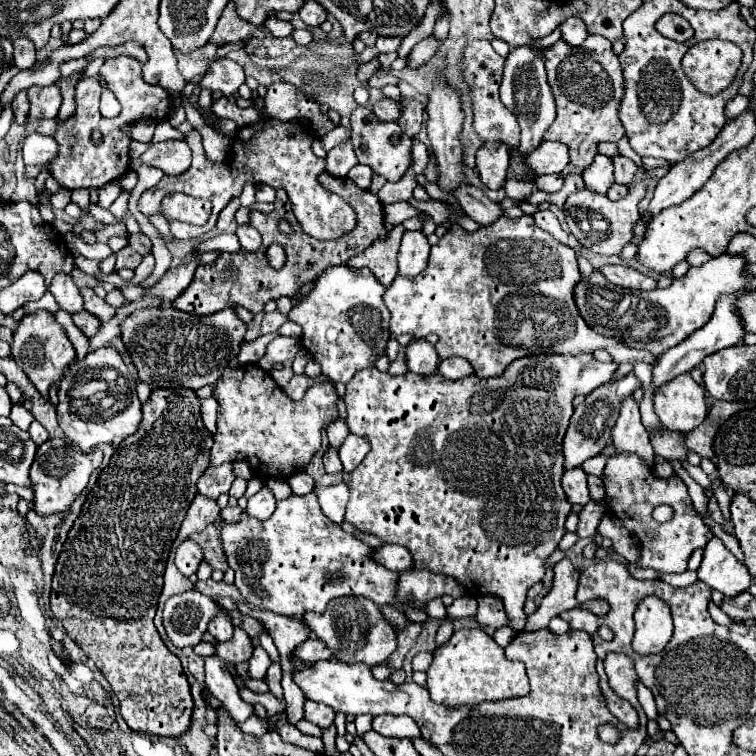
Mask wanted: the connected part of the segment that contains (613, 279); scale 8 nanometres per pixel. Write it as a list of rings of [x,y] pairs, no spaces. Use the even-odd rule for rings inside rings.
[[[605,265],[599,271],[603,271],[603,275],[605,275],[605,279],[609,283],[615,283],[615,285],[625,287],[625,289],[647,289],[647,291],[651,291],[651,289],[657,287],[657,281],[653,277],[643,275],[637,269],[633,269],[633,267]]]

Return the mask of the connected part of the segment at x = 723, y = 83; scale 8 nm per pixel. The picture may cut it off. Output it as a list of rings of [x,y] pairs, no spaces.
[[[709,39],[693,45],[691,51],[685,53],[681,65],[697,91],[717,95],[733,83],[741,67],[741,59],[743,53],[735,43]]]

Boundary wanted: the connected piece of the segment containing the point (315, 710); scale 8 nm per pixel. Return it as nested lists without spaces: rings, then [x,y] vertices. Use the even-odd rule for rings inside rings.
[[[305,701],[305,717],[303,719],[319,725],[321,729],[327,729],[335,721],[335,711],[331,711],[331,707],[327,707],[327,705]]]

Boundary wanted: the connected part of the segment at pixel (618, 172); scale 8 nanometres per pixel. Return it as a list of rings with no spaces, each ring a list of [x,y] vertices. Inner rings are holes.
[[[615,155],[613,157],[613,167],[615,167],[615,183],[629,183],[633,173],[637,171],[637,165],[629,159],[629,157],[623,157],[623,155]]]

